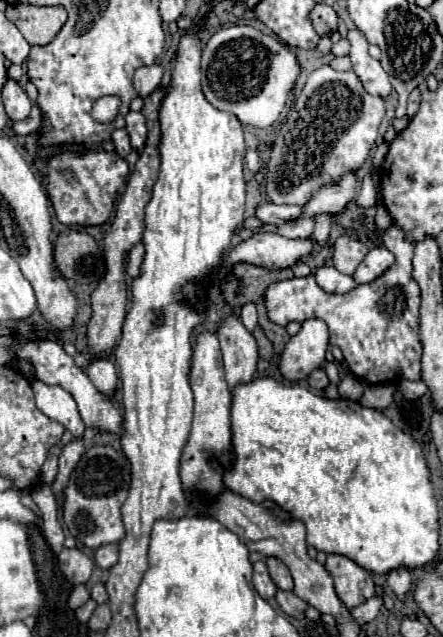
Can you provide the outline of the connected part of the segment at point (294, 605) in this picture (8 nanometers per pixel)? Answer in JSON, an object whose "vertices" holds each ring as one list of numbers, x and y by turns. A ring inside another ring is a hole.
{"vertices":[[277,591,275,599,277,599,283,613,287,613,293,619,305,619,305,611,307,611,309,603,299,599,293,591]]}

